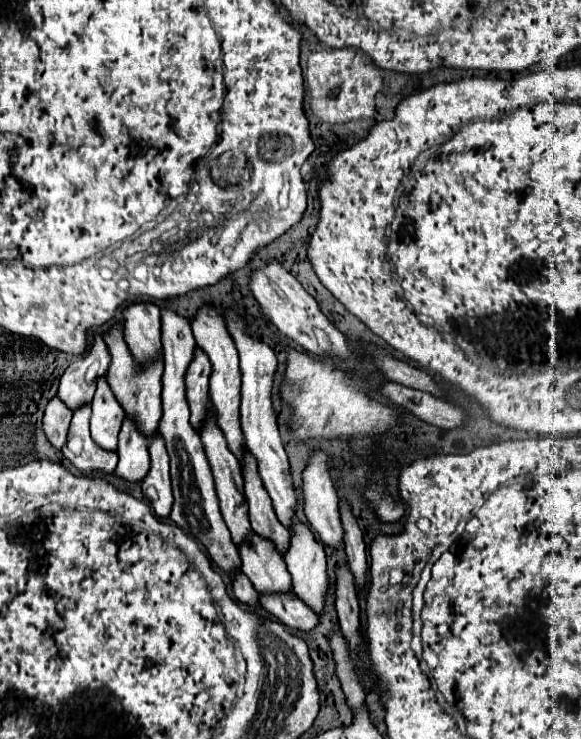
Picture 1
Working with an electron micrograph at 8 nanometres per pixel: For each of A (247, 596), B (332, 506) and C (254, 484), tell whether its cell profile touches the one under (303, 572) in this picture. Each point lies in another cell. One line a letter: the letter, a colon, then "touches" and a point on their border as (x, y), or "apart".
A: apart
B: touches (314, 533)
C: touches (289, 544)

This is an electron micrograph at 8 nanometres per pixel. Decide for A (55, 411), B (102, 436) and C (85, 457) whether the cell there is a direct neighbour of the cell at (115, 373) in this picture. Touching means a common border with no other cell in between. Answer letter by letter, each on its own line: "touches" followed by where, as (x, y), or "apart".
A: apart
B: touches (115, 397)
C: apart

